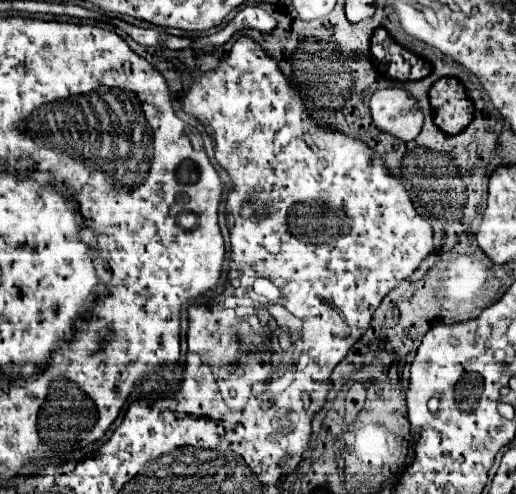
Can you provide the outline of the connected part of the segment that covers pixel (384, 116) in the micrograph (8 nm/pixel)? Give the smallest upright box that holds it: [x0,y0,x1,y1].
[370,87,424,141]

